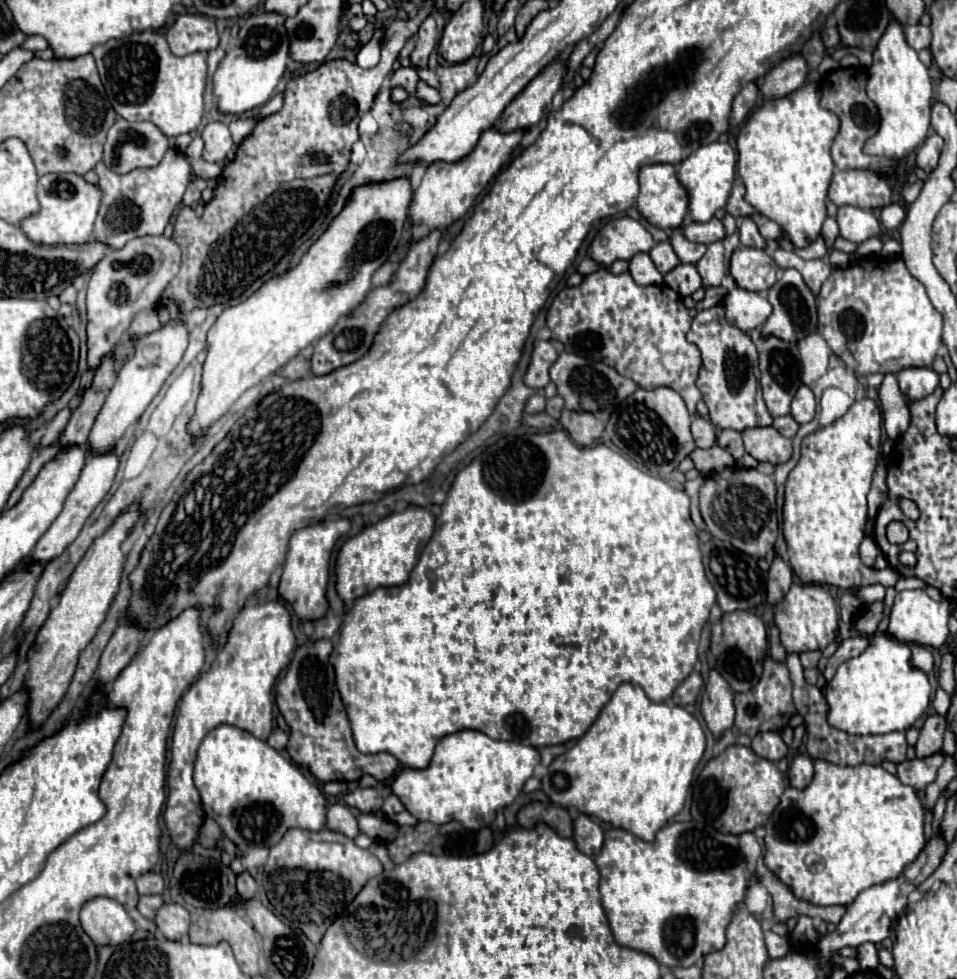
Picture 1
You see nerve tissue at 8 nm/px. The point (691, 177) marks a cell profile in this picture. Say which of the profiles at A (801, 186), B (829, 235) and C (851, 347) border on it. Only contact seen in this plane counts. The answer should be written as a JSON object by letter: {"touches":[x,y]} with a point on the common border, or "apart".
{"A":{"touches":[736,161]},"B":"apart","C":"apart"}

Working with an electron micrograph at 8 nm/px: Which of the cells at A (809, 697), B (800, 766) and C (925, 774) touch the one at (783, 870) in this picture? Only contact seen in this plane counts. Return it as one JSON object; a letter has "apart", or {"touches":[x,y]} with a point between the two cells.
{"A":{"touches":[847,766]},"B":{"touches":[808,783]},"C":{"touches":[907,785]}}

